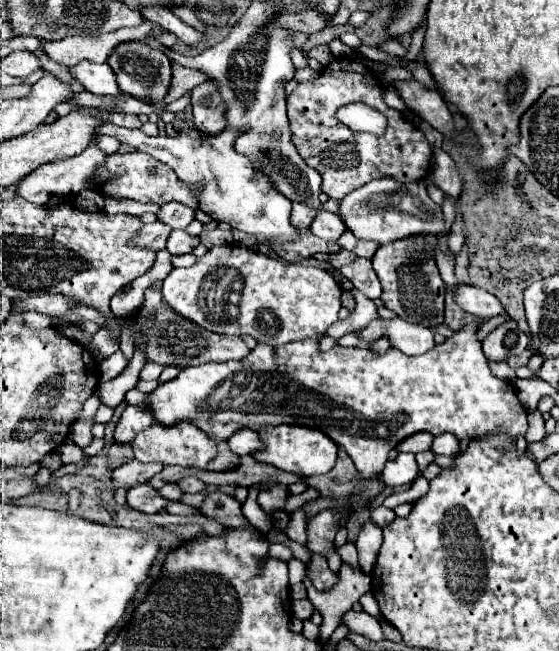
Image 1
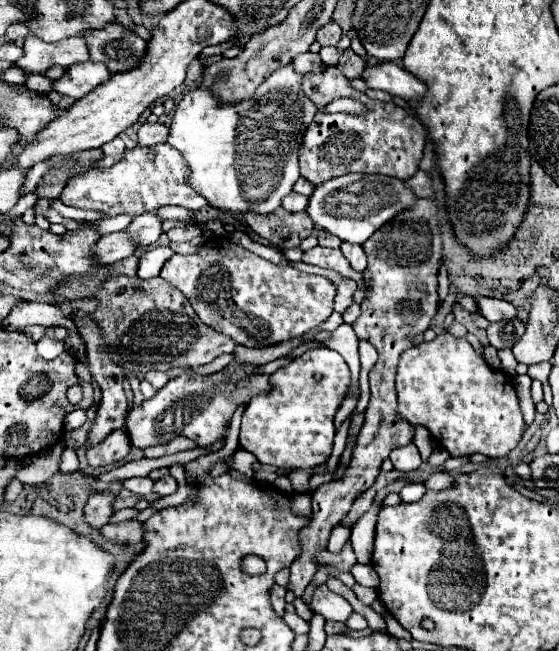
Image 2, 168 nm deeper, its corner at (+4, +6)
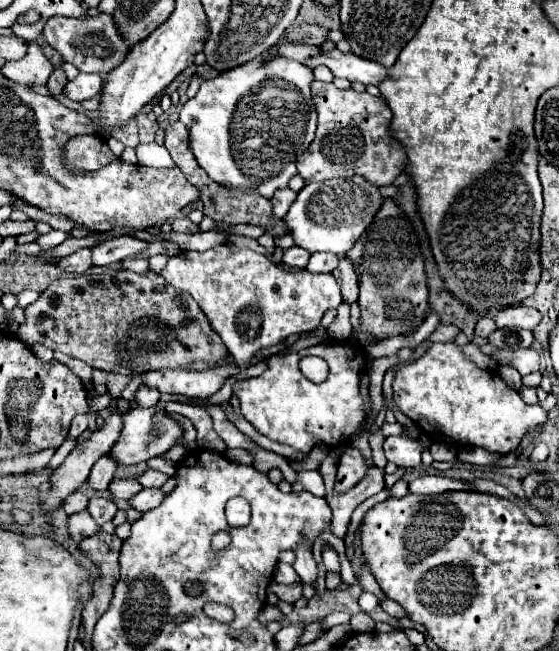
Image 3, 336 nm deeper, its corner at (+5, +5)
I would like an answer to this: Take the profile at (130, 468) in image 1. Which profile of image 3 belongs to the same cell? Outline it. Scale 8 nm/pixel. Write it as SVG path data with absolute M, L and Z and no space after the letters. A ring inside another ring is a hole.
M88 509L80 511L80 513L74 513L70 515L70 521L68 521L68 531L72 535L72 539L76 541L82 541L84 537L90 537L98 531L100 527L96 525L96 521L92 519L92 515L88 513Z

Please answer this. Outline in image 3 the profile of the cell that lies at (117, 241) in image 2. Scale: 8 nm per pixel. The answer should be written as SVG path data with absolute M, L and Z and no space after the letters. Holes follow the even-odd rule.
M90 247L78 249L76 253L64 257L58 263L58 267L64 271L72 271L72 273L86 273L92 267L92 249Z

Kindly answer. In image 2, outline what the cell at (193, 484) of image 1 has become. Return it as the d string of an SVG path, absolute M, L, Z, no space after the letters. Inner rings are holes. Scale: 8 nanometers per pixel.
M165 476L165 478L161 478L161 480L155 482L153 494L155 494L155 496L169 496L169 494L173 494L175 490L177 490L177 482L175 482L175 478Z

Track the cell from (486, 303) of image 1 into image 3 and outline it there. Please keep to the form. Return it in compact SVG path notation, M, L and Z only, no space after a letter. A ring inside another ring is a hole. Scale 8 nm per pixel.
M504 307L496 313L494 321L498 327L522 327L522 329L534 329L540 323L540 313L536 309L528 307Z

